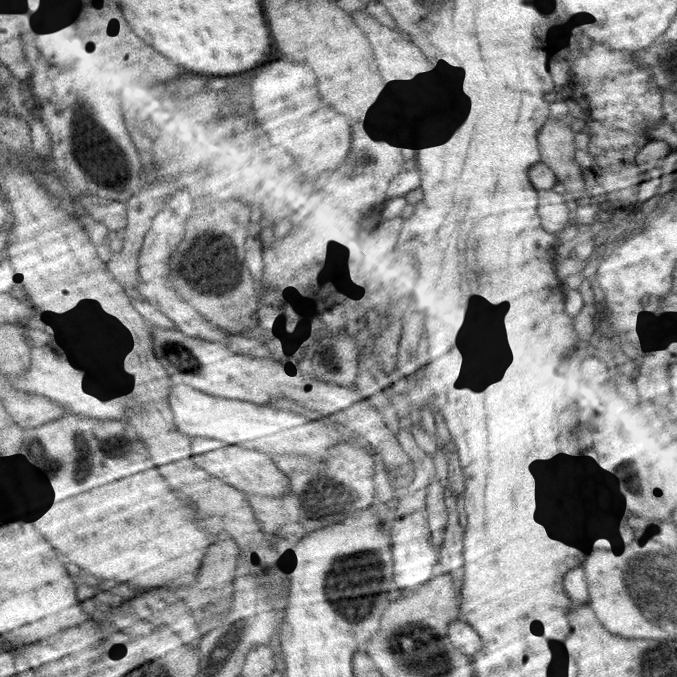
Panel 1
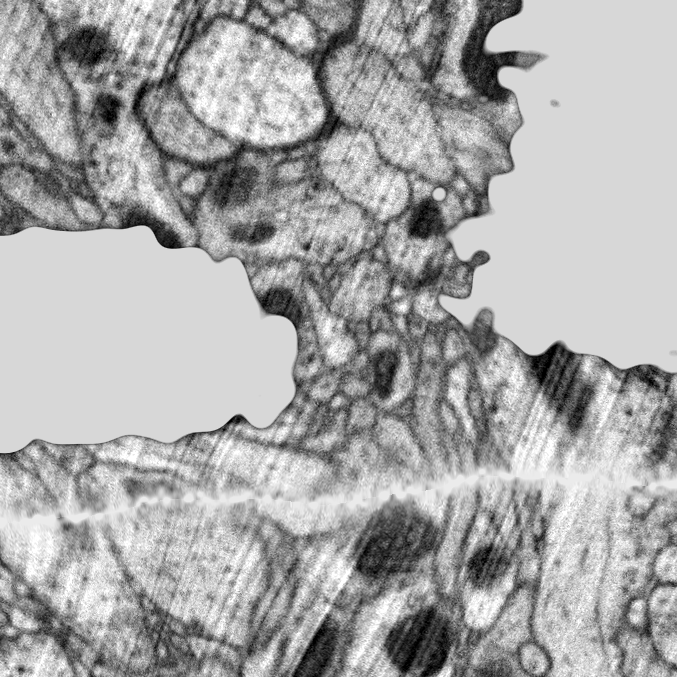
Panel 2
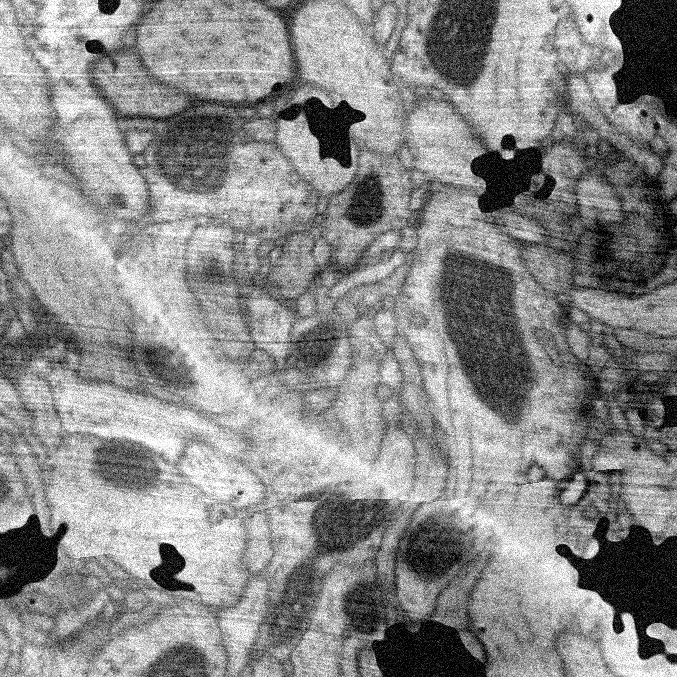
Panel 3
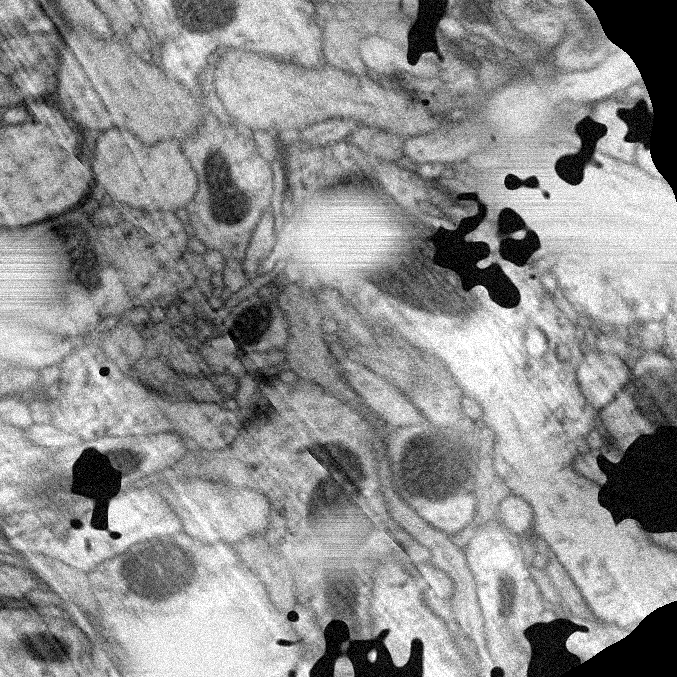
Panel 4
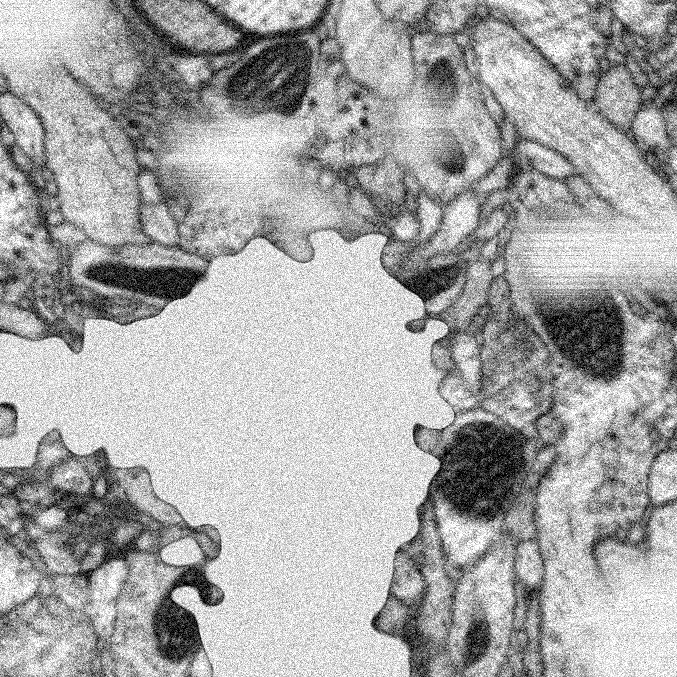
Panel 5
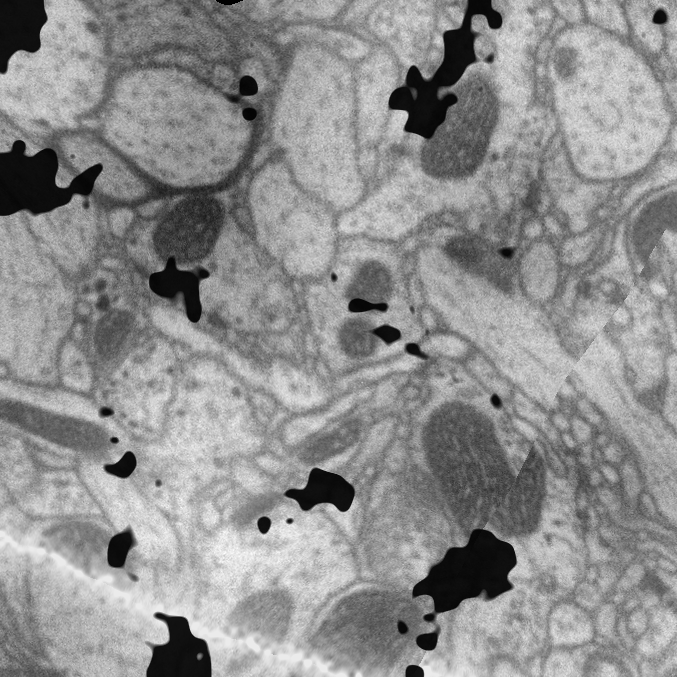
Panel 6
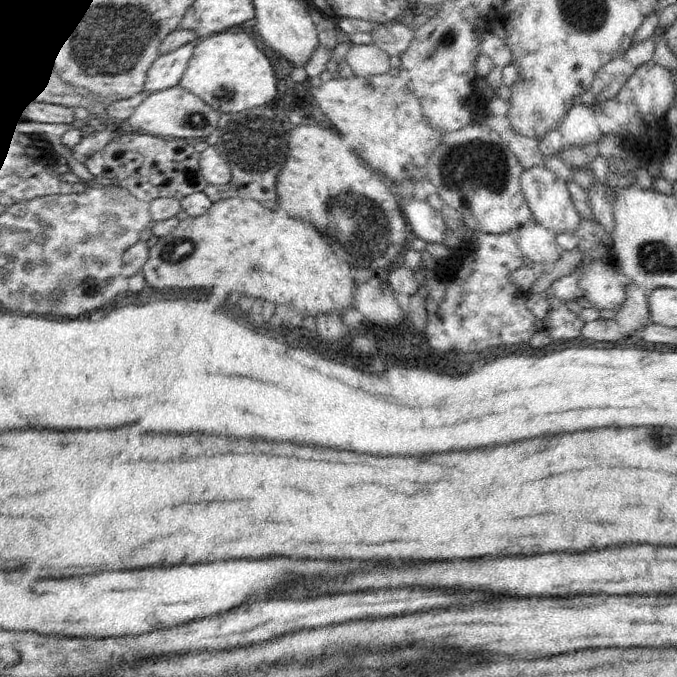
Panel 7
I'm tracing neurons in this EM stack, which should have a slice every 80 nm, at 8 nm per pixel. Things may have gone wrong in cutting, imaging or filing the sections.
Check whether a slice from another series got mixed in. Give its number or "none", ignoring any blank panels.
7

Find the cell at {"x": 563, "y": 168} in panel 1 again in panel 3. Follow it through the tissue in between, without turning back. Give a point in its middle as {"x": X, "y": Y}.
{"x": 559, "y": 168}

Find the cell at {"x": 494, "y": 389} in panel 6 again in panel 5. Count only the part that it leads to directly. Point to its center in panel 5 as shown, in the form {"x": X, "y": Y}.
{"x": 601, "y": 211}

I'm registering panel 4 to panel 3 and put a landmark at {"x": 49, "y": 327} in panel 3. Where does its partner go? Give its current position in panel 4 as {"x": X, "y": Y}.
{"x": 11, "y": 504}

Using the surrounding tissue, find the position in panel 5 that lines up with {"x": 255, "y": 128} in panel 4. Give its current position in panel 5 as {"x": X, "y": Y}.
{"x": 490, "y": 96}

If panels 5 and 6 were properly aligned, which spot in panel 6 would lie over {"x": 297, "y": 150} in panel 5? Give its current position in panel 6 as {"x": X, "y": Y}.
{"x": 207, "y": 310}

